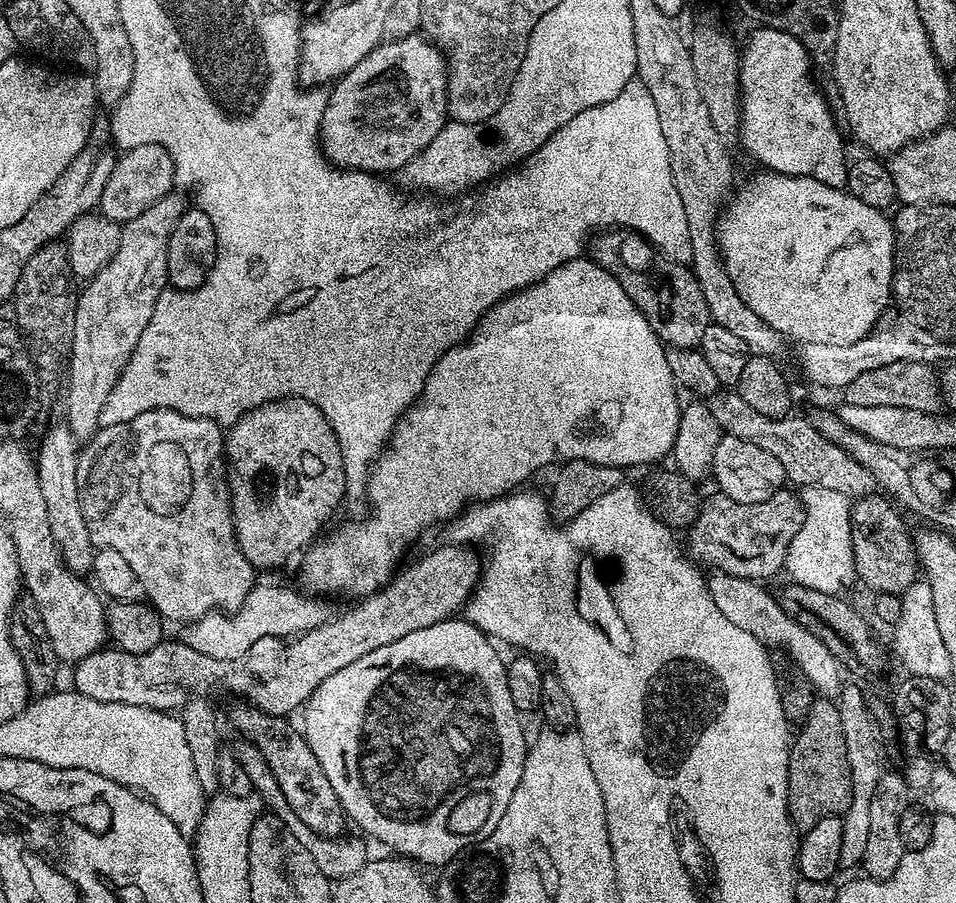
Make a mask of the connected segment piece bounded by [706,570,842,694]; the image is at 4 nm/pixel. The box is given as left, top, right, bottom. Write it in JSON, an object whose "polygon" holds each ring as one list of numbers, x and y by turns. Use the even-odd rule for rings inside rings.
{"polygon":[[715,570,709,571,706,579,710,598,714,598,714,606,718,606,718,610,722,610,722,614,726,614,728,621,734,622,734,626,742,626,742,630,754,634,754,638,758,638,769,649,787,652,791,660,798,662,798,666,802,666,802,674,806,674,806,678,810,678,813,689,817,693,839,693,842,687,842,681,840,681,842,666,838,662,838,658,834,658,834,654,830,654,830,650,826,650,824,643,818,638,814,638,814,634,810,634,810,630,806,630,801,624,794,622,794,618,790,618,790,614,786,614,779,599,775,595,771,596,764,589,763,583]]}

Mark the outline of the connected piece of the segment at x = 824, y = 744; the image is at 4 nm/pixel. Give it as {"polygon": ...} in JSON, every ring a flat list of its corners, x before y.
{"polygon":[[828,698,813,699,806,718,799,725,800,733,795,733,788,754,788,817,797,829,806,830,827,816,840,816,848,808,852,797,850,766,846,762,846,738,842,734,840,709]]}

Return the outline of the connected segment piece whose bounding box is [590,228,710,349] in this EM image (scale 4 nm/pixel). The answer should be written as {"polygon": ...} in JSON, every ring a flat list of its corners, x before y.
{"polygon":[[629,228,595,233,590,240,590,259,605,268,619,282,622,290,626,290,630,302,638,306,660,341,671,348,699,349,710,317,702,286,698,286,696,275,688,264,679,264,659,255,649,240]]}

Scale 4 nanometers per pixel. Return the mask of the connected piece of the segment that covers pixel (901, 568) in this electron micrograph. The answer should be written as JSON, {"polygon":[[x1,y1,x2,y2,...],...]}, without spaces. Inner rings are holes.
{"polygon":[[876,495,859,497,852,506,852,557,856,580,864,583,872,594,899,596,918,578,916,541,900,517,901,509,887,495]]}

